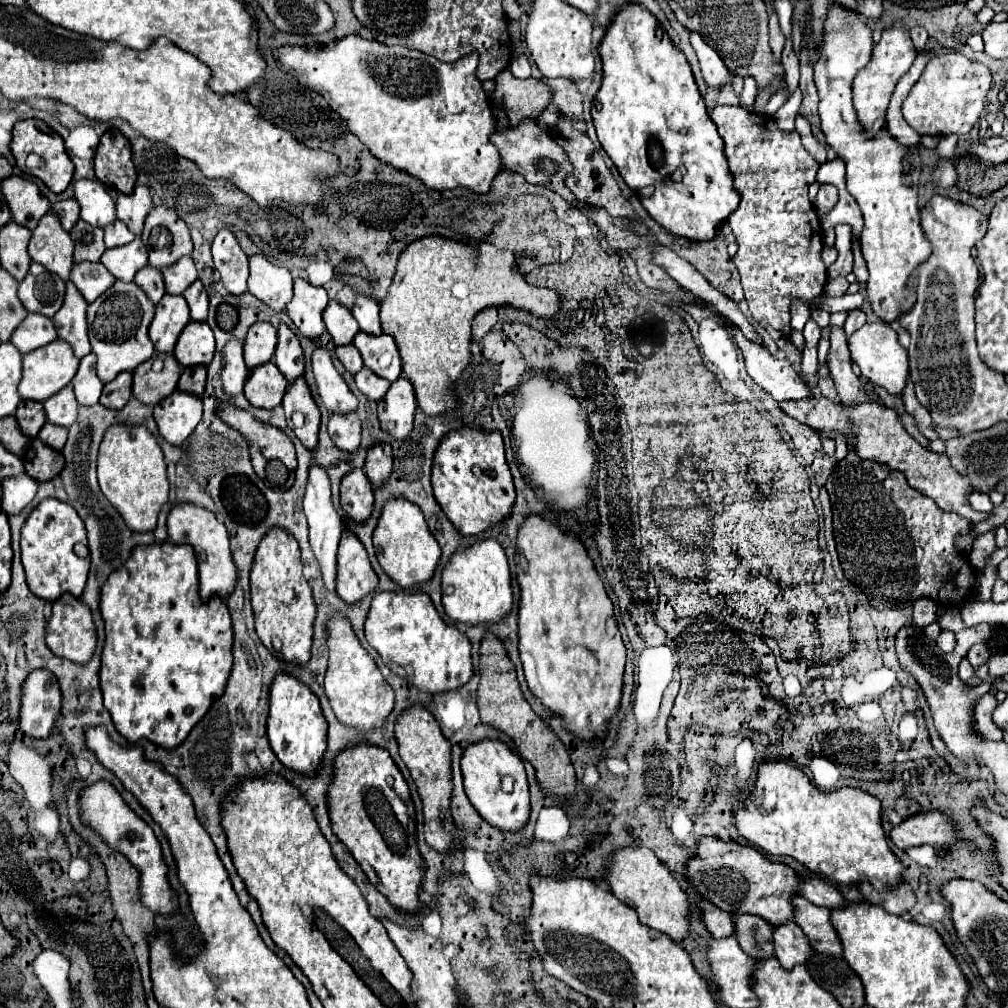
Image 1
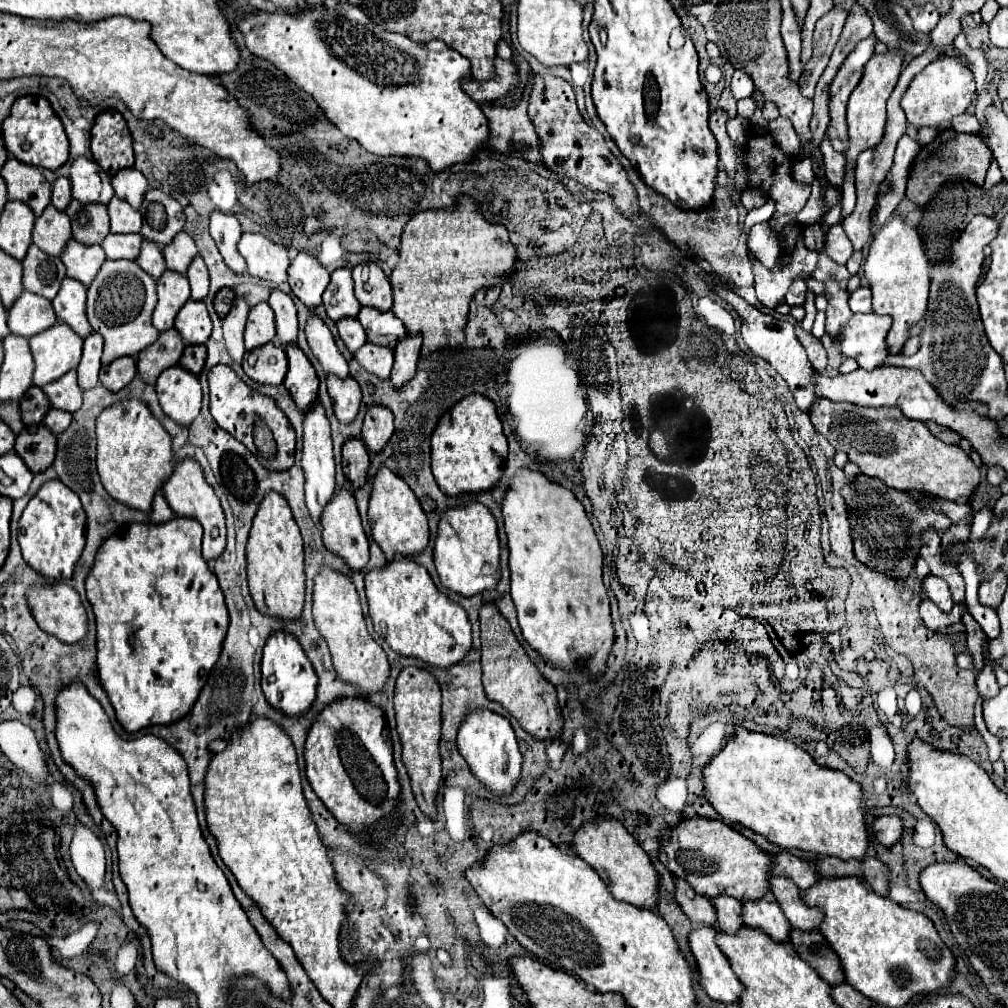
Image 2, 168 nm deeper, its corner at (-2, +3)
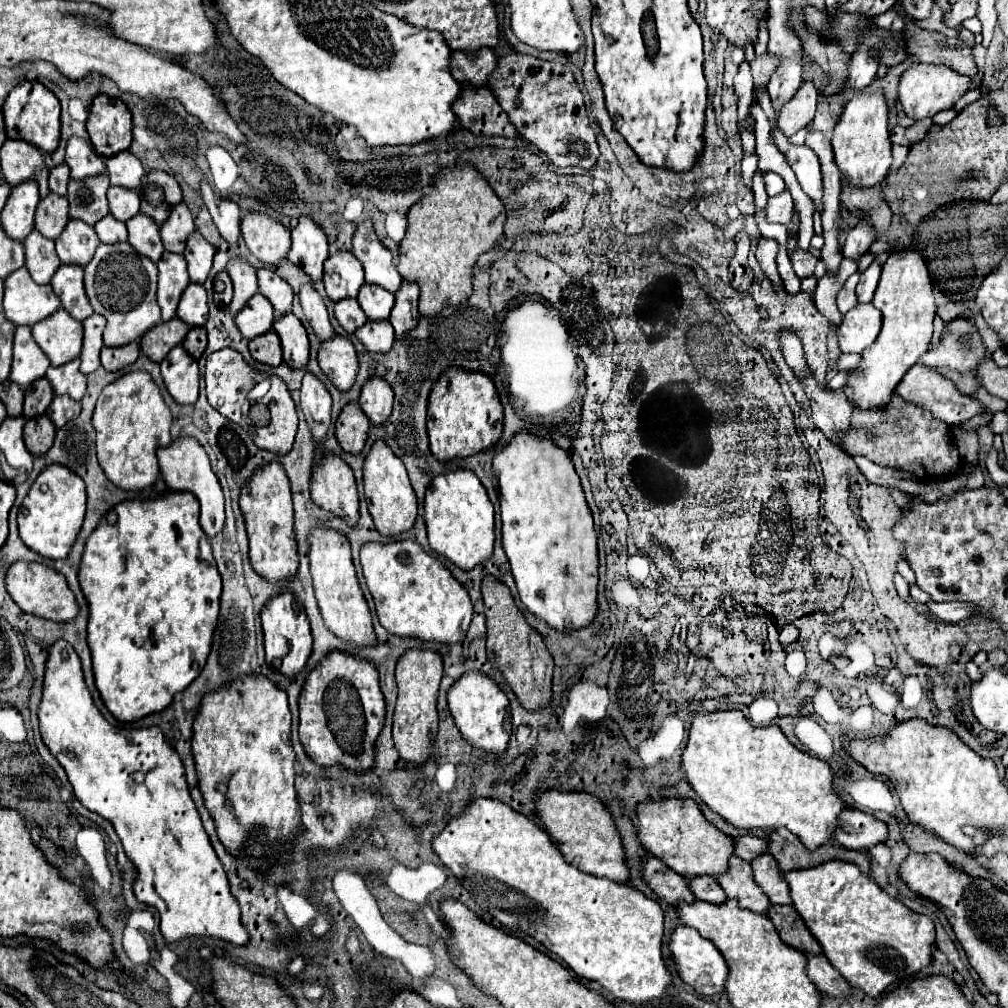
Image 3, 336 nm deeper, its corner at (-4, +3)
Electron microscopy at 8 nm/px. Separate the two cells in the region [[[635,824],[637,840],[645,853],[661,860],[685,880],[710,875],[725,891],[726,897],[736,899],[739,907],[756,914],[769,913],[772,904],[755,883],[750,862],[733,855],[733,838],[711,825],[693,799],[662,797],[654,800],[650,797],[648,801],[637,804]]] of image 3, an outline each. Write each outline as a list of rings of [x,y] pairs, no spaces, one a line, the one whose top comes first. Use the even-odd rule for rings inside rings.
[[[650,797],[648,801],[637,804],[635,824],[637,840],[643,845],[645,853],[661,860],[664,865],[671,867],[672,871],[679,873],[685,880],[700,875],[714,877],[727,871],[728,859],[733,855],[733,838],[721,833],[719,829],[711,825],[693,799],[662,797],[654,800]]]
[[[731,855],[727,871],[714,876],[714,879],[725,891],[726,897],[736,899],[739,907],[754,911],[756,914],[769,913],[772,904],[759,884],[755,883],[750,862],[737,855]]]

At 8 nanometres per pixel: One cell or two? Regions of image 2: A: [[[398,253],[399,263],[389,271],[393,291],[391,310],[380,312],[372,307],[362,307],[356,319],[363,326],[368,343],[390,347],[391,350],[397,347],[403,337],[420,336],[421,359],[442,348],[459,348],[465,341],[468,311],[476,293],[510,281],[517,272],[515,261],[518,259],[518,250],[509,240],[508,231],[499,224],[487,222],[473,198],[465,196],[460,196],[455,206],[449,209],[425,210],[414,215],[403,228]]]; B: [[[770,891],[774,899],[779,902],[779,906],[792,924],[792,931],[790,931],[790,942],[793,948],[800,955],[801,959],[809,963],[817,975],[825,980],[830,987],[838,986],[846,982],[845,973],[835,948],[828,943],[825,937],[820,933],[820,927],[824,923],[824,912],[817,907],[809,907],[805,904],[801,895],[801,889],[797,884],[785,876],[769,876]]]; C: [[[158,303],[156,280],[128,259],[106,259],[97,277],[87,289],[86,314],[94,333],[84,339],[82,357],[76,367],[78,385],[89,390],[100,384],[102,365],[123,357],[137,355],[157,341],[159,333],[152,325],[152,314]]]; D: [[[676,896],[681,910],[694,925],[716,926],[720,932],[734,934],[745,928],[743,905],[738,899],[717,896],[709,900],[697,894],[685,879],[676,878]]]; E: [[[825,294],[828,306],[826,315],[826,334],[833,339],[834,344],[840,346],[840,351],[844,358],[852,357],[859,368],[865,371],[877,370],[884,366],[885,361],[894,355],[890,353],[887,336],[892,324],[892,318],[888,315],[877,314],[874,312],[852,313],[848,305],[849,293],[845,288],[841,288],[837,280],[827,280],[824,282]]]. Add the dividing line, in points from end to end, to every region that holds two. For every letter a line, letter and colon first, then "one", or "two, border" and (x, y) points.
A: two, border (390, 311), (402, 322), (408, 335)
B: two, border (792, 928), (806, 930), (819, 932)
C: two, border (94, 332), (103, 340), (100, 357), (102, 364)
D: two, border (712, 900), (712, 905), (717, 915), (717, 926)
E: two, border (853, 314), (841, 328), (839, 344)

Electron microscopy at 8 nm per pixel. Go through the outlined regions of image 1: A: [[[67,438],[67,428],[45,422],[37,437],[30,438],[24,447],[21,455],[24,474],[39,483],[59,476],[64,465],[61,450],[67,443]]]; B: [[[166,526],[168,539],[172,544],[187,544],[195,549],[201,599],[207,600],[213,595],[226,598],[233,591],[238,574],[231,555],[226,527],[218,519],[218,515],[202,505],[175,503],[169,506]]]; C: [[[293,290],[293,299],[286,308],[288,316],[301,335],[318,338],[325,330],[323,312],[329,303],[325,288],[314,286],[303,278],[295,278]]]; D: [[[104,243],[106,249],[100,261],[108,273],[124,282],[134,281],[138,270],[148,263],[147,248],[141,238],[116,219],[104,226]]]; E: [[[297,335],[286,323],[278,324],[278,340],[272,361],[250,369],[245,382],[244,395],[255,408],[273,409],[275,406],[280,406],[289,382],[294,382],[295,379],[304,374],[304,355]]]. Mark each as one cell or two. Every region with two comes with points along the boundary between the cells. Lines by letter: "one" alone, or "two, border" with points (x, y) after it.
A: two, border (37, 437), (49, 445), (60, 451)
B: one
C: one
D: two, border (138, 237), (122, 245), (106, 248)
E: two, border (272, 360), (280, 371), (289, 381)

